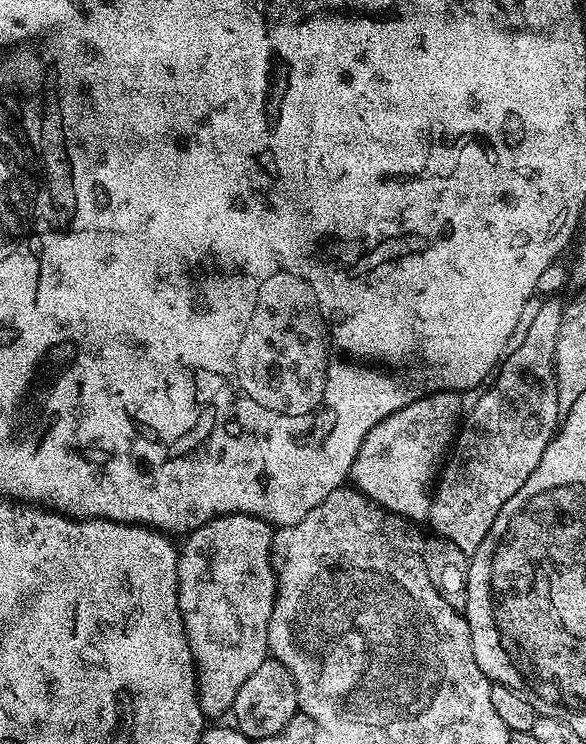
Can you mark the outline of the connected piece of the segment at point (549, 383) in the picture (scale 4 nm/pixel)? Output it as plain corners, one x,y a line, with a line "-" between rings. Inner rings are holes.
556,296
550,297
545,304
536,304
534,322
530,324
526,340
518,349
503,357
494,379
479,393
481,396
477,398
476,405
473,408
471,405
463,417
450,455
431,493
432,504
429,506
427,519
427,523
432,524
431,531
454,542
458,550
471,554
478,550
478,546
482,546
482,538
490,534
490,526
494,526
494,518
498,518
502,506
506,506
506,502
514,498
518,490
522,490
526,478
530,478
530,474
538,470
538,462
542,462
546,446
550,446
550,442
556,437
562,423
562,413
559,410
555,354
565,305
565,301
560,301

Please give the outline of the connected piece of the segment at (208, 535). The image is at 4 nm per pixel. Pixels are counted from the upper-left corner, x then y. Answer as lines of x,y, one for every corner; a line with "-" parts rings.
227,512
224,516
216,516
210,522
206,522
201,528
194,529
183,537
184,545
179,545
178,551
178,602
180,603
180,613
184,619
184,629
188,635
188,641
192,647
192,653
196,659
196,675
198,677
198,687
200,690
201,704
204,705
205,713
228,712
232,704
236,701
238,690
242,690
242,682
262,666
262,662
269,659
268,651
268,631
270,630
270,614
274,610
276,601
276,571
272,565
272,533
273,525
269,524
261,516
252,516
246,512

